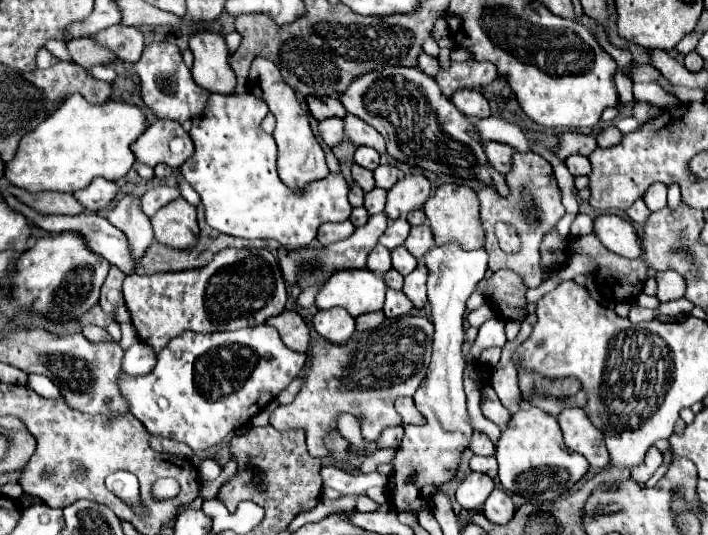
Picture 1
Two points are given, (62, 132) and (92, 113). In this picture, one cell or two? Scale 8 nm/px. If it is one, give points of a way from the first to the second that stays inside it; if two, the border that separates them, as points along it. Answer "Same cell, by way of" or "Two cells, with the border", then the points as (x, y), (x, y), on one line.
Same cell, by way of (77, 123)

